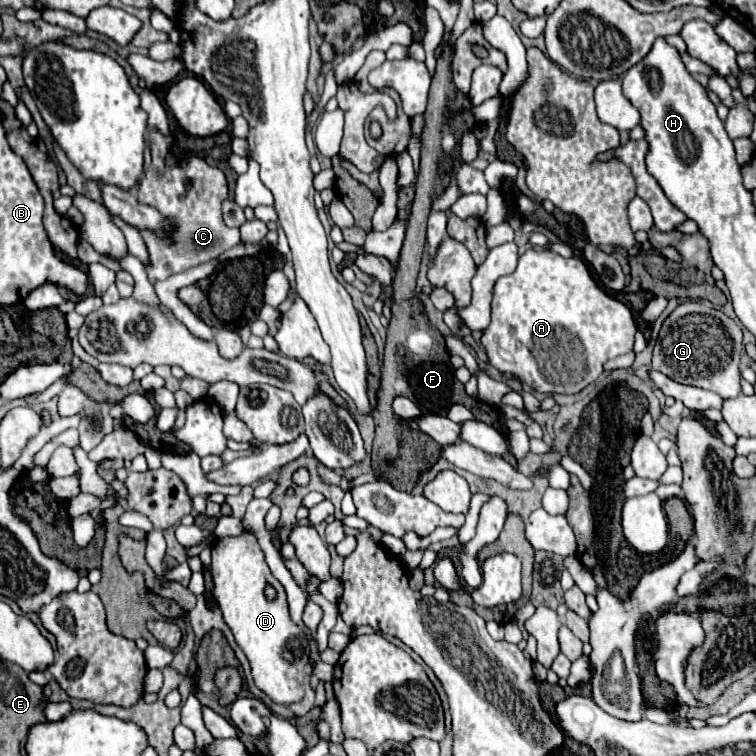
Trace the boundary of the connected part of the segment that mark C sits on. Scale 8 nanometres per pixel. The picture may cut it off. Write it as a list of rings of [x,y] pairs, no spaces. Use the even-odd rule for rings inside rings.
[[[152,131],[148,141],[152,143],[152,155],[158,161],[162,161],[162,165],[154,161],[154,165],[148,167],[148,171],[142,177],[140,189],[138,189],[138,201],[150,207],[156,207],[160,213],[164,213],[176,223],[174,235],[140,231],[146,241],[148,253],[150,253],[150,265],[146,267],[148,279],[154,283],[158,279],[166,279],[174,273],[200,265],[208,259],[214,259],[222,251],[228,251],[240,245],[240,231],[226,227],[222,221],[220,205],[228,197],[228,185],[220,169],[210,167],[206,161],[198,157],[190,157],[182,165],[180,163],[166,165],[166,157],[170,155],[168,147],[172,143],[172,137],[164,137],[162,133]]]

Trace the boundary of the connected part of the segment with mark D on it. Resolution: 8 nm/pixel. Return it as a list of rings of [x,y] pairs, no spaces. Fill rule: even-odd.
[[[252,533],[218,539],[211,547],[210,571],[213,597],[222,611],[224,623],[230,627],[238,647],[246,653],[254,683],[274,703],[292,705],[304,697],[304,667],[308,665],[308,639],[304,631],[290,619],[286,591],[272,575],[264,561],[264,553]],[[272,583],[278,591],[274,601],[264,597],[264,585]]]

